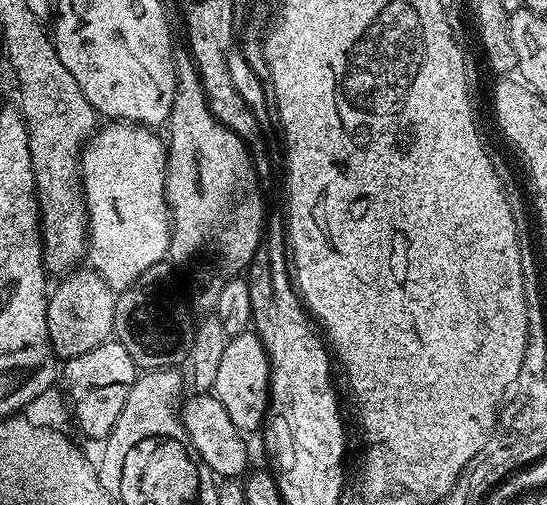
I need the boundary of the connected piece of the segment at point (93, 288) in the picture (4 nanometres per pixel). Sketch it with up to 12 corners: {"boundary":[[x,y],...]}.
{"boundary":[[92,269],[57,280],[48,337],[65,361],[111,342],[116,293]]}

